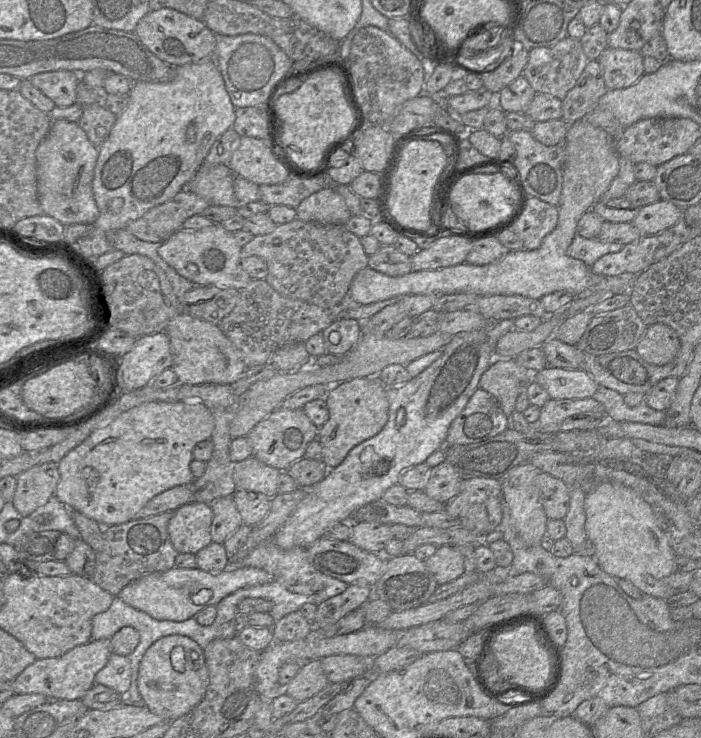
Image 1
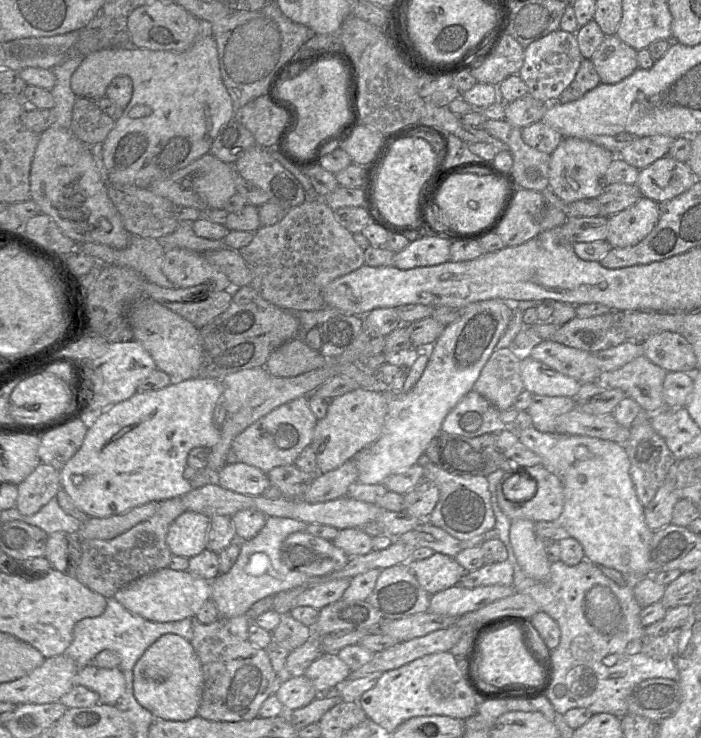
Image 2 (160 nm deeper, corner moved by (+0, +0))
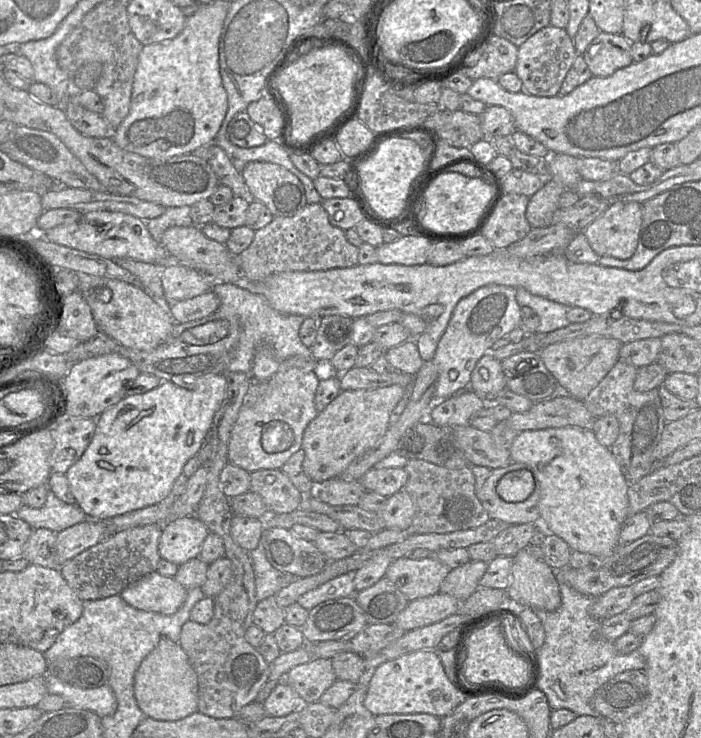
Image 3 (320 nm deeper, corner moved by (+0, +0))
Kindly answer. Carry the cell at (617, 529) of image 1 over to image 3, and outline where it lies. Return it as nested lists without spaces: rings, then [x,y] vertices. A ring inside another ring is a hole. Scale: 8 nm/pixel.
[[[566,426],[519,432],[509,448],[512,462],[532,468],[534,482],[540,483],[540,522],[564,540],[572,551],[589,553],[600,558],[609,557],[619,547],[621,528],[629,517],[627,482],[611,449],[600,444],[592,430]]]

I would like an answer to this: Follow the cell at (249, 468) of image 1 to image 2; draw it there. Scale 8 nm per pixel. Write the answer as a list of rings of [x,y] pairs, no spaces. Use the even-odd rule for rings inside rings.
[[[242,462],[226,464],[218,472],[217,483],[225,489],[246,496],[262,496],[271,485],[267,473]]]

